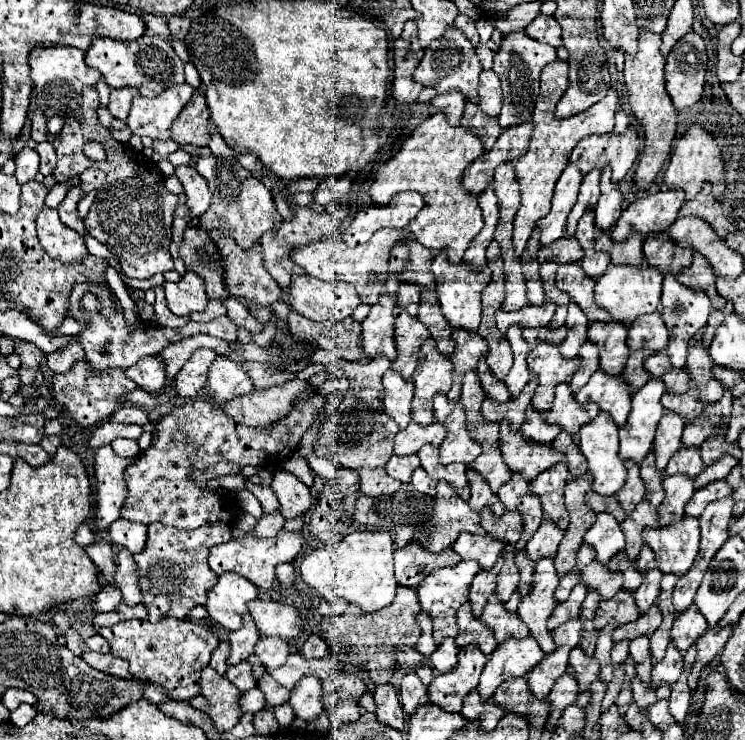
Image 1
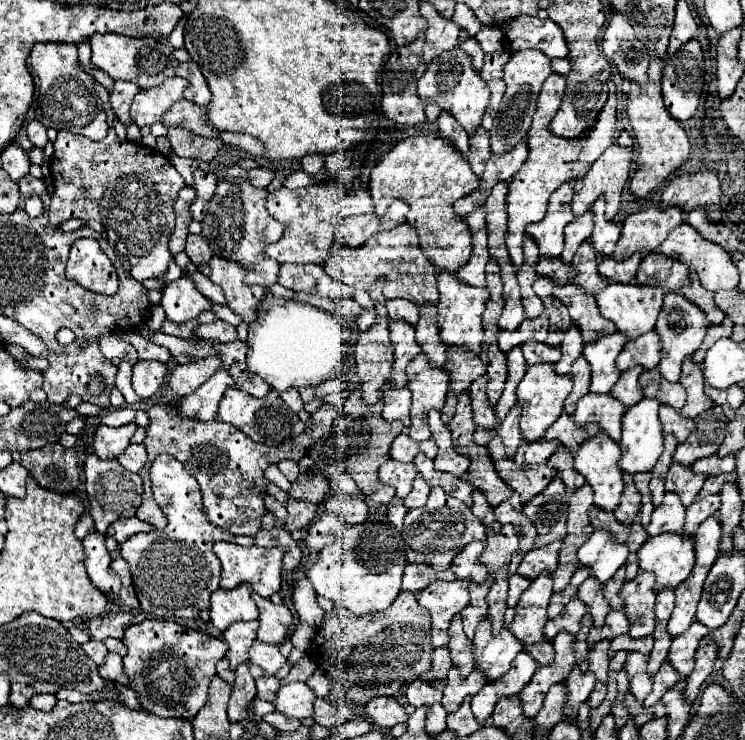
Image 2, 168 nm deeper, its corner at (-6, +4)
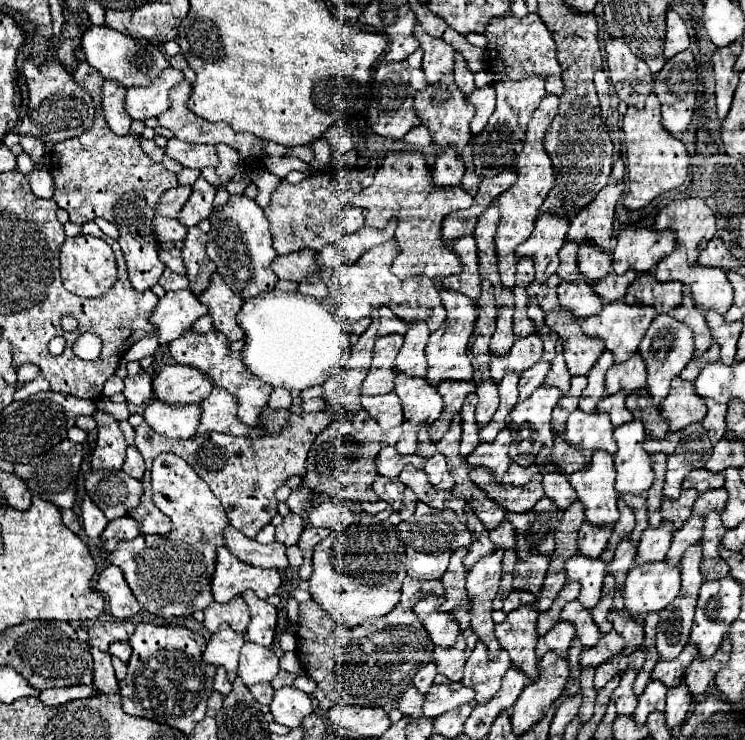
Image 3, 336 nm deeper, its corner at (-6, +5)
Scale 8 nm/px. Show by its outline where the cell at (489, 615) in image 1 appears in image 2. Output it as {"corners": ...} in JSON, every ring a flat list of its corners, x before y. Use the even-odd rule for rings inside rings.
{"corners":[[483,618,475,630,475,662,487,674,487,680,501,678,513,658,523,650,523,642,503,628,497,636,491,632,491,618]]}

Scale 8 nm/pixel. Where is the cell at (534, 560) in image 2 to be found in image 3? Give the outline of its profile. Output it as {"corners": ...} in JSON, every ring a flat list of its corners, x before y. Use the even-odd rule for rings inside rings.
{"corners":[[535,555,535,557,529,557,527,561,517,561,513,571,513,589,539,595,547,567,549,567,549,557]]}

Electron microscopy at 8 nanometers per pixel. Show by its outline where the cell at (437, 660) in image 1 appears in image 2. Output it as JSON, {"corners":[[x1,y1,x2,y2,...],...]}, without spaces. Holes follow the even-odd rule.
{"corners":[[435,648,431,672,421,674,421,678,427,680,427,682,431,682,431,680,445,680,449,668,451,668,451,656,449,656,449,650,447,650,447,648]]}

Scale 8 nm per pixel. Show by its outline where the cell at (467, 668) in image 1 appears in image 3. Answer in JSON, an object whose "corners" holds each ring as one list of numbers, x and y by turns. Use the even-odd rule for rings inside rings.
{"corners":[[431,685,431,689,425,693,423,715,435,719,451,709,457,709,459,705,471,703,473,697,475,697,475,691,471,691,469,687,461,687,453,691,447,685]]}

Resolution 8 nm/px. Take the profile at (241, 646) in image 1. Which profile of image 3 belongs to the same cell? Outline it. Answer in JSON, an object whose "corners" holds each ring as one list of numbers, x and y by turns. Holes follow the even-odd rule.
{"corners":[[221,625,217,633,207,639,207,645,203,649,203,661,215,667,223,667,227,671,229,681,235,681,237,677,237,661,239,651,245,643,245,637,239,637,239,633,231,633,227,625]]}

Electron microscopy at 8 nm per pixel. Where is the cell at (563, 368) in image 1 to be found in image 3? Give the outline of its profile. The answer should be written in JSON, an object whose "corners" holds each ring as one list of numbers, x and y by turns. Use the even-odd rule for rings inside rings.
{"corners":[[551,387,535,389,529,399,519,401,515,409,509,413,509,429,519,431,523,425,529,425,531,429,547,425,559,399,561,399,559,389]]}

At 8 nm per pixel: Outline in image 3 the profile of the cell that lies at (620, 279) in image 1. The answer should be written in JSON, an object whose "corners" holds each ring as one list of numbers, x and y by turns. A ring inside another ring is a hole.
{"corners":[[615,301,615,303,603,305,603,311,599,315,589,317,587,321,581,321,581,331,587,337,603,341,605,349,613,353,615,363,623,363,637,351,639,341,643,339,643,333,649,329,655,317,657,317,657,309,651,309,645,305,625,305,623,301]]}

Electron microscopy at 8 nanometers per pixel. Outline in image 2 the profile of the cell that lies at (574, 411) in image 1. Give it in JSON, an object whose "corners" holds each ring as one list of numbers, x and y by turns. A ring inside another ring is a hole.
{"corners":[[561,414,545,432,545,440,559,440,565,444,571,452,579,448,579,444,585,438,591,438,599,432,599,424,587,424,587,426,577,426,569,414]]}

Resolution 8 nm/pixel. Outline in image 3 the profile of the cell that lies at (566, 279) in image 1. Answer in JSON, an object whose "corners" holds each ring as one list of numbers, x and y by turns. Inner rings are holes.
{"corners":[[557,311,557,319,545,319,545,325,551,327,563,339,563,355,569,369,569,375,587,375,595,361,605,351,599,341,591,341,591,337,583,337,579,329,579,321,571,321,567,313]]}

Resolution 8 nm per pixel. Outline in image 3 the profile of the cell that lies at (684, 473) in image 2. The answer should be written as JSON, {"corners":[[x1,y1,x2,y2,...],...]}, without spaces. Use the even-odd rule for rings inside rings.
{"corners":[[687,489,681,493,681,497,677,501,667,501,663,499,661,505,661,519,663,521,671,521,673,531,679,531,683,527,683,523,691,517,691,507,697,499,697,491,695,489]]}

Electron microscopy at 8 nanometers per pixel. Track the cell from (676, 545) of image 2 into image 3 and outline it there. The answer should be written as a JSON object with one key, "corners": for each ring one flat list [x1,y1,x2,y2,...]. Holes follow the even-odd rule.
{"corners":[[657,561,629,571,623,599,631,619,641,621,643,615,665,609,679,595,679,567]]}

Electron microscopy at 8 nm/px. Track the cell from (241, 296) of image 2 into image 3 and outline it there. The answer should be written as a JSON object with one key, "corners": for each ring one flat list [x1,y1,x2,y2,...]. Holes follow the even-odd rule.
{"corners":[[215,273,211,277,211,283,205,289,205,293,199,295,199,301,203,305,207,305,215,331,223,333,229,341,243,339,243,331,235,319,241,309,243,299,225,285,225,281,223,281,223,277,219,277,219,273]]}

